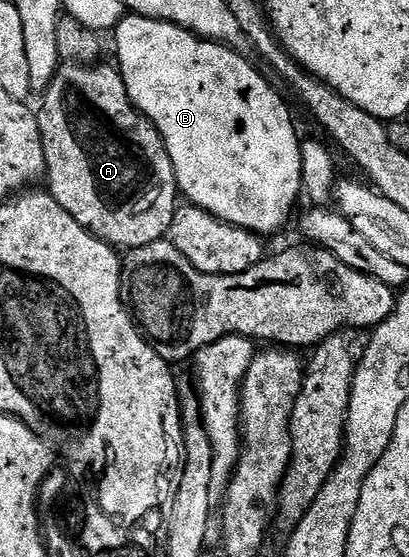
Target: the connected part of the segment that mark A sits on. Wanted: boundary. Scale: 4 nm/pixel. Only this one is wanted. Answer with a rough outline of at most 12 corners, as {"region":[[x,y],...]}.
{"region":[[60,63],[37,115],[57,206],[119,250],[179,183],[118,67]]}

